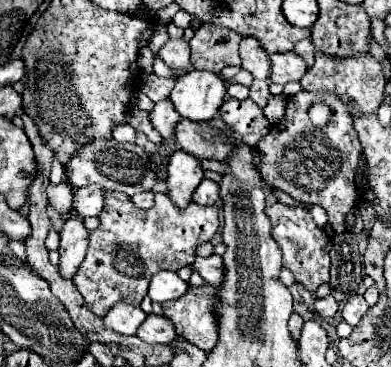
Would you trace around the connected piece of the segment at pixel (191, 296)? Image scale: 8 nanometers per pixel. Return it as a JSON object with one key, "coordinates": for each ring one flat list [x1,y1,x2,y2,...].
{"coordinates":[[204,285,188,289,180,299,162,305,164,317,168,317,176,333,202,351,212,351,218,337,216,317,212,313,212,303,216,301,216,287]]}

